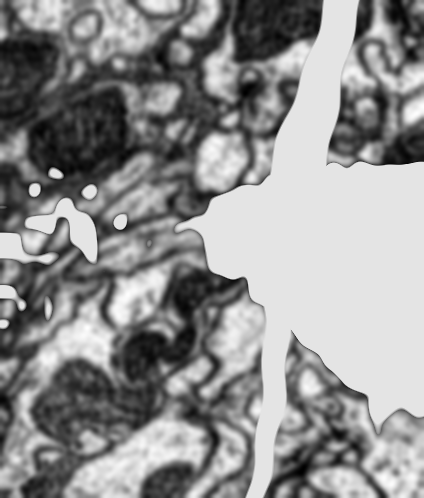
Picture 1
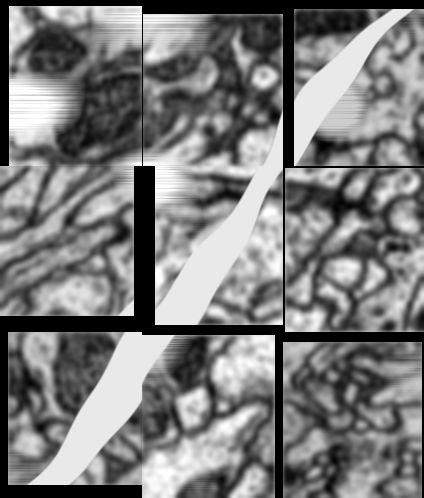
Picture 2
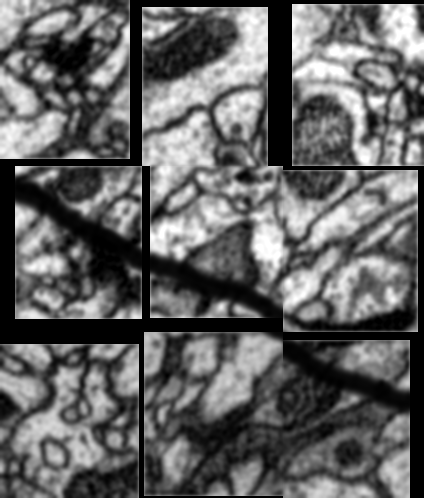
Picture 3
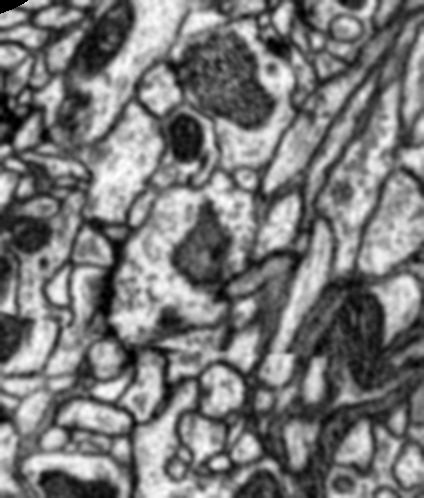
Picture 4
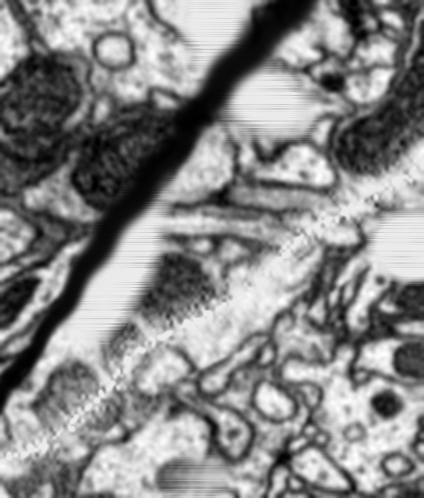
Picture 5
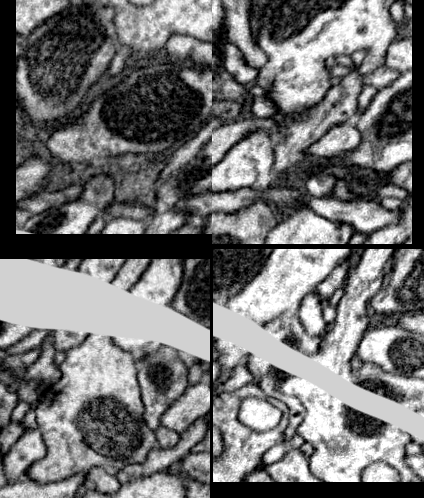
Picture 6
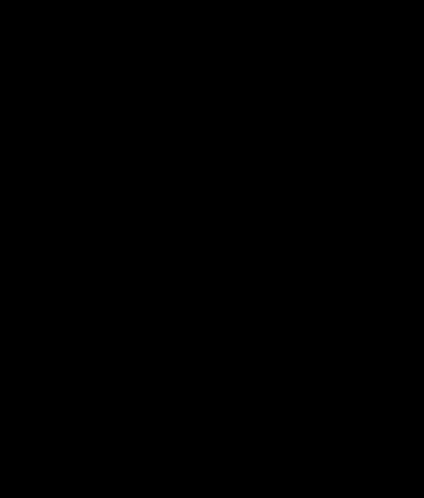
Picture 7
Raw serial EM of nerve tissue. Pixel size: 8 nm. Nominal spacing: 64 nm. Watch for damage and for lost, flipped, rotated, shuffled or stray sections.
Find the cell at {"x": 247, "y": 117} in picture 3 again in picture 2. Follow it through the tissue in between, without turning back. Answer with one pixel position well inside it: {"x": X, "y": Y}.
{"x": 193, "y": 410}

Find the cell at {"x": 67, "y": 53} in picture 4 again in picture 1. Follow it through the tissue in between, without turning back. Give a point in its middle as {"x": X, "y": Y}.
{"x": 232, "y": 452}

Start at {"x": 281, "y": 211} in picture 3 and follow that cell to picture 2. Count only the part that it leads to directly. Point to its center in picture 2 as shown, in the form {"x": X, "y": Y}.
{"x": 96, "y": 264}

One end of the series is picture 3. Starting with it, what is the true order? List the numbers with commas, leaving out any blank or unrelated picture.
3, 4, 2, 1, 5, 6

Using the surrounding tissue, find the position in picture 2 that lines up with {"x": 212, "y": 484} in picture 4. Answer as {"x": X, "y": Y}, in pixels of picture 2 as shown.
{"x": 322, "y": 56}

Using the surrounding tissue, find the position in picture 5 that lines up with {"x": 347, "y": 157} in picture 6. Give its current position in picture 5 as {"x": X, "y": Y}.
{"x": 314, "y": 187}

